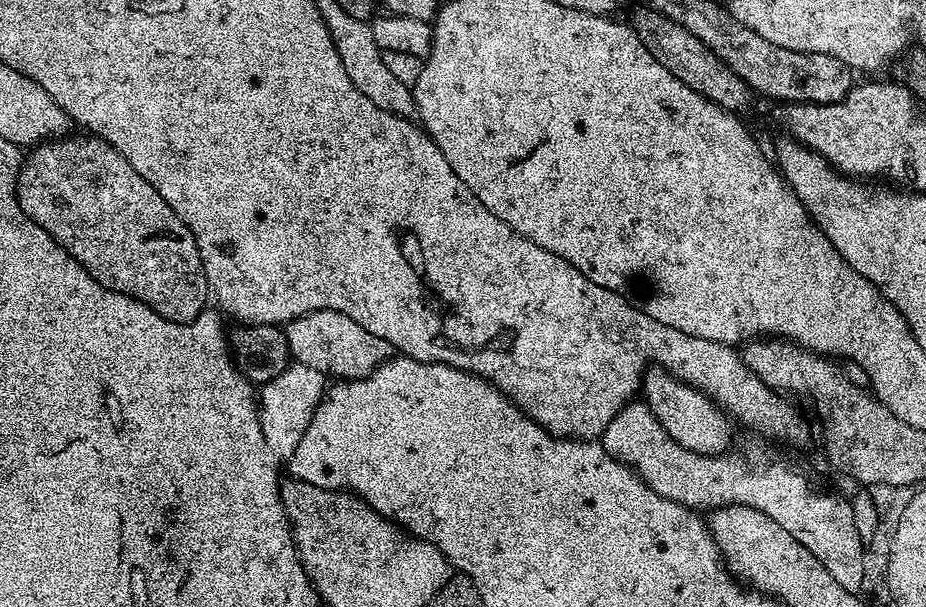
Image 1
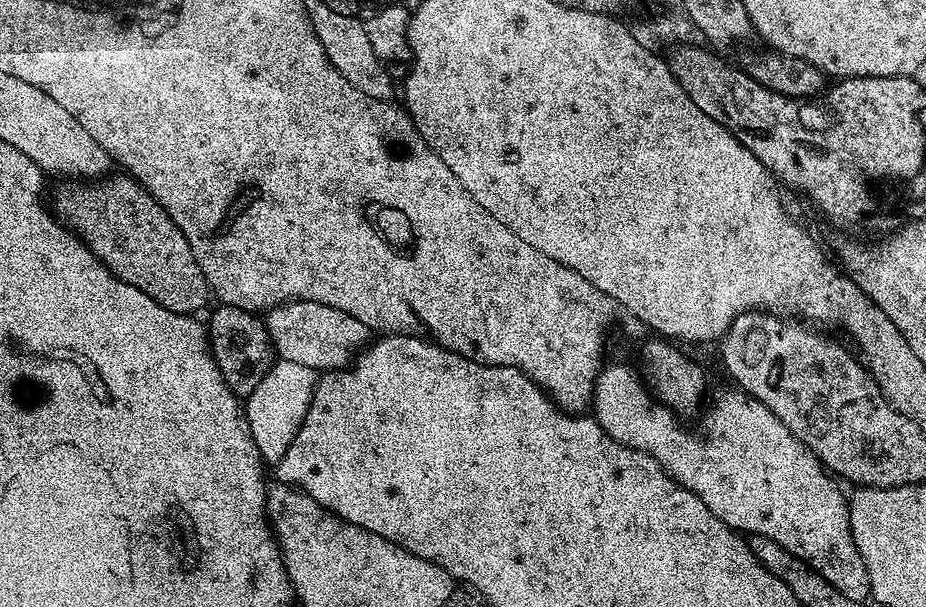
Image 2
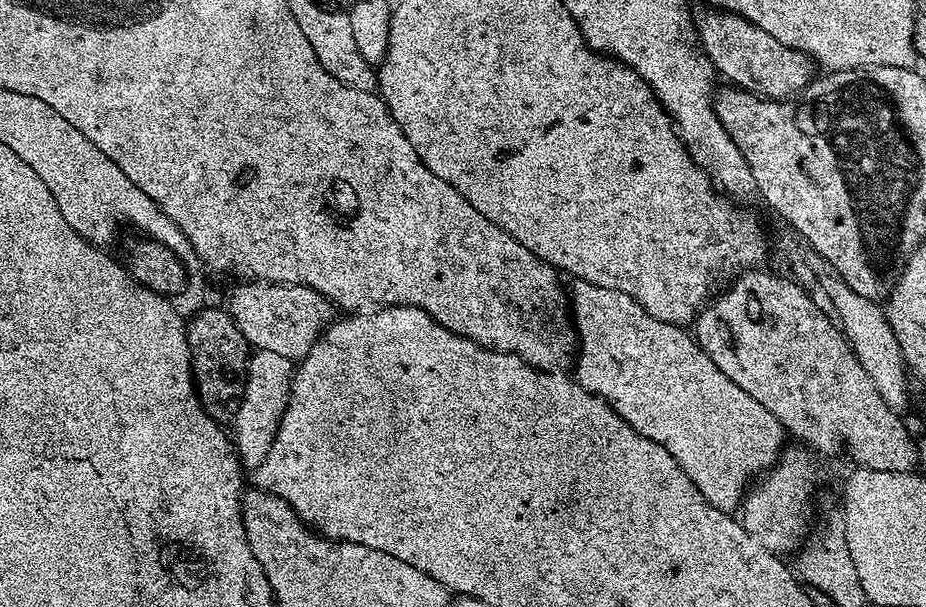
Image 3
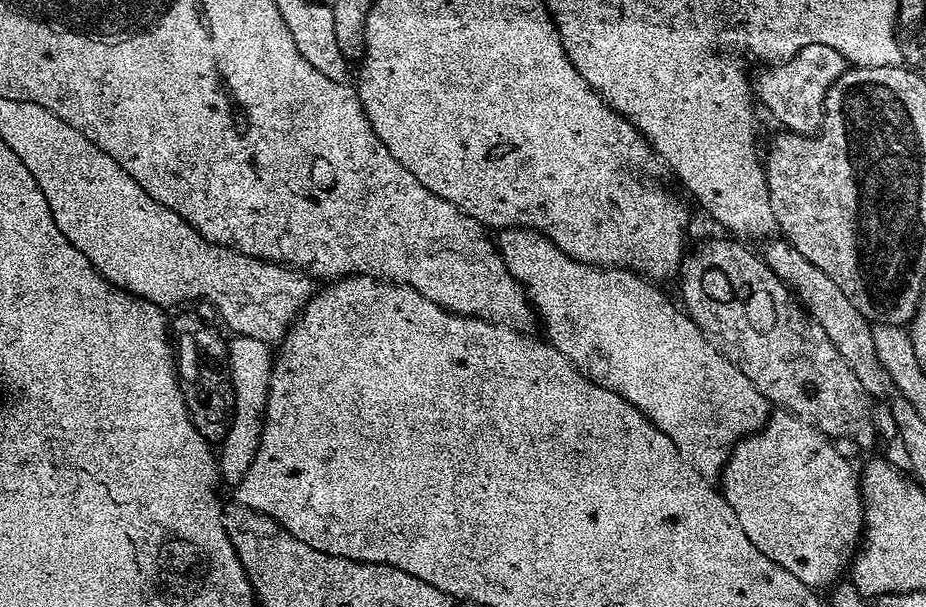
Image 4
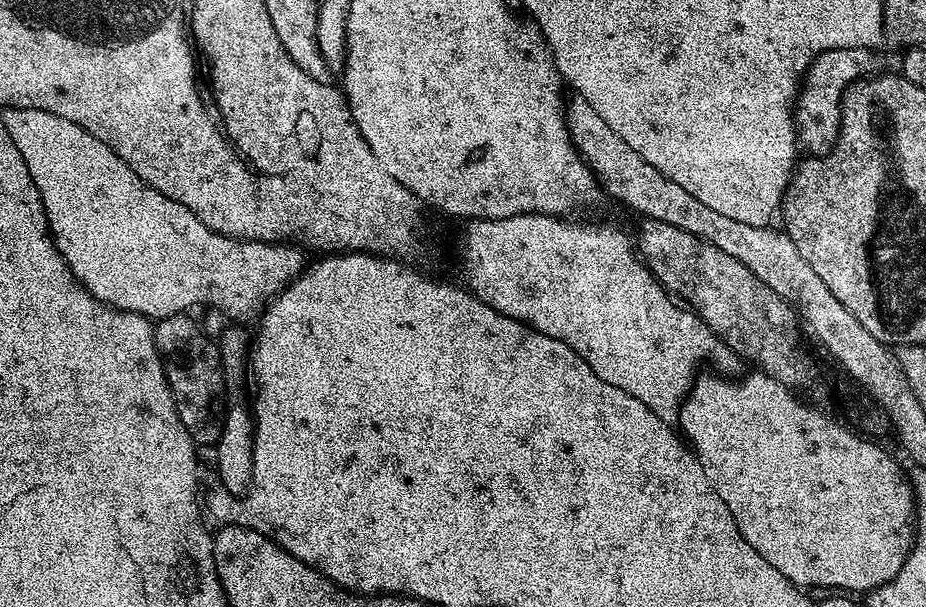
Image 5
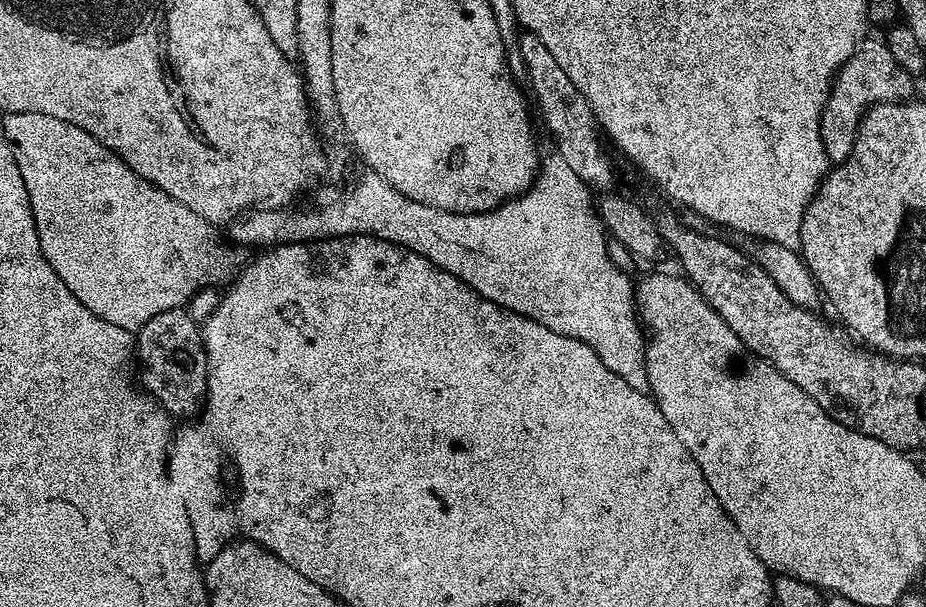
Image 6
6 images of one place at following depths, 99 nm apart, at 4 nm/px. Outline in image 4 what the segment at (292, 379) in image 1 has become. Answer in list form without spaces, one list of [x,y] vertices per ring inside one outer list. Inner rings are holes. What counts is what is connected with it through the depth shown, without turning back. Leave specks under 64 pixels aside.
[[[233,335],[232,341],[228,344],[228,374],[226,376],[232,379],[230,390],[234,394],[234,418],[230,426],[230,434],[218,445],[218,467],[220,470],[221,481],[225,485],[235,486],[246,478],[246,470],[256,457],[256,451],[260,445],[260,435],[264,429],[264,415],[266,414],[266,402],[268,401],[268,391],[272,385],[272,362],[274,359],[273,349],[266,342],[258,342],[258,338],[246,338],[245,336]]]

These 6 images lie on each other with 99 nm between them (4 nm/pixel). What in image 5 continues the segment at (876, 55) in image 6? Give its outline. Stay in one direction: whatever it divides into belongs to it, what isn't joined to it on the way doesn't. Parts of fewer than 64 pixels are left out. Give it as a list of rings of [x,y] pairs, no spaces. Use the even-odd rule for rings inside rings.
[[[835,48],[818,54],[812,60],[794,100],[794,128],[803,151],[804,148],[808,151],[805,153],[813,157],[832,153],[840,138],[842,102],[846,90],[854,81],[871,77],[877,71],[876,54],[871,48]]]

